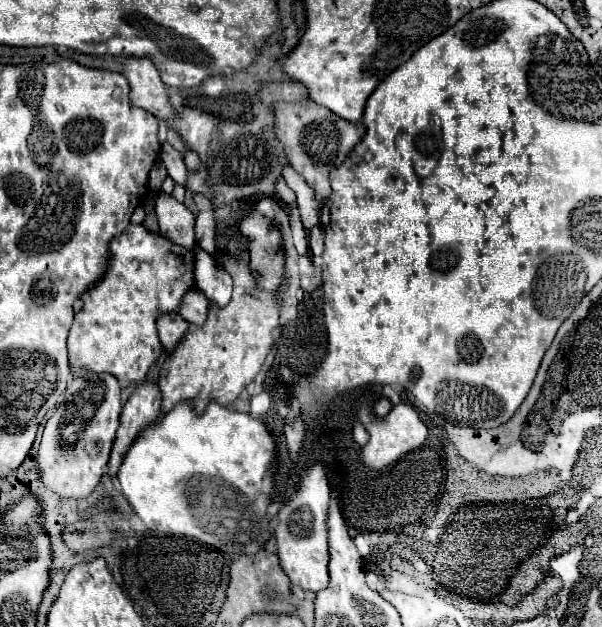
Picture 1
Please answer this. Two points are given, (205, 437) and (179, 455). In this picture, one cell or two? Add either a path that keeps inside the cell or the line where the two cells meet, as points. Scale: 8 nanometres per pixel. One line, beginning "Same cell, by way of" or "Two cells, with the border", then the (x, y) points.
Same cell, by way of (198, 431)

